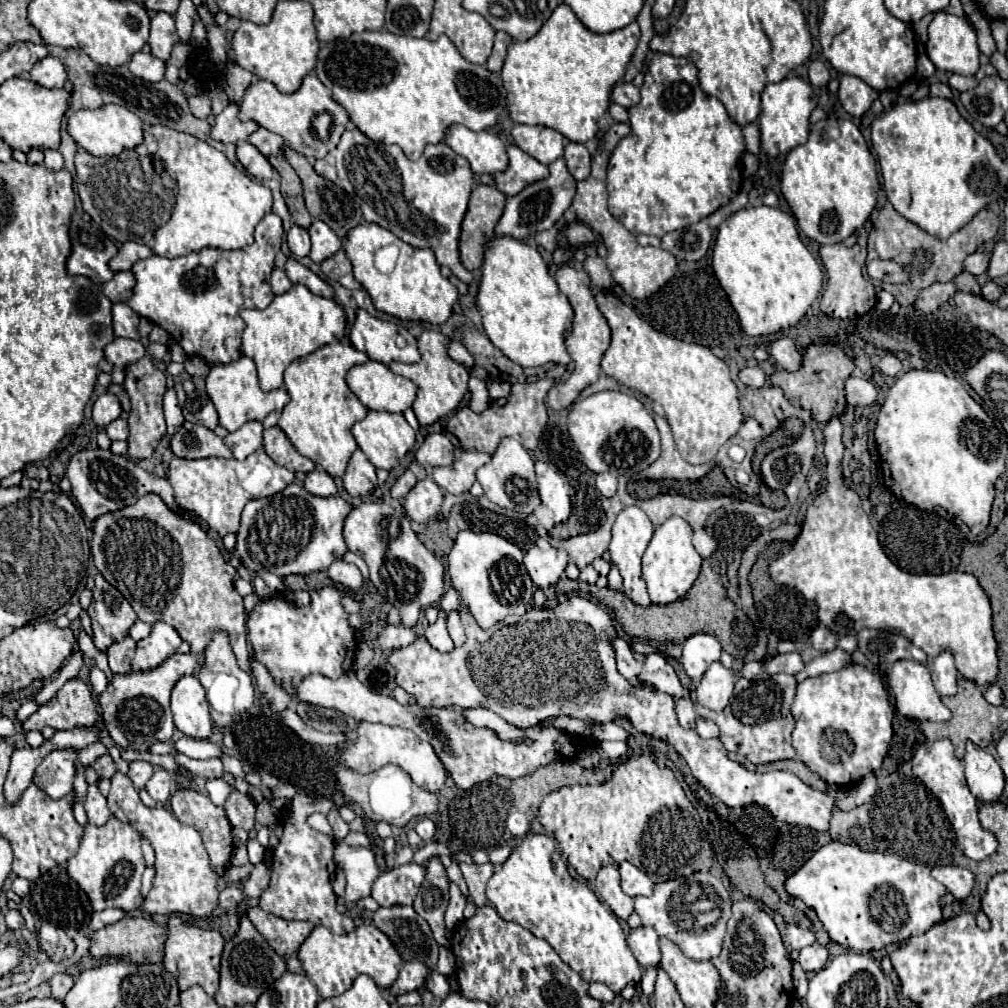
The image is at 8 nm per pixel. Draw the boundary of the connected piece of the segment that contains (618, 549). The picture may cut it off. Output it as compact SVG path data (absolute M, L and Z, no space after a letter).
M626 507L624 511L620 511L620 515L616 517L616 523L612 527L612 541L610 541L610 563L614 567L618 567L622 579L624 579L624 595L630 597L636 605L648 607L650 599L648 599L648 591L646 591L646 583L642 579L642 571L640 571L640 561L642 561L642 553L648 547L650 539L652 539L654 527L648 519L648 515L638 509L638 507Z

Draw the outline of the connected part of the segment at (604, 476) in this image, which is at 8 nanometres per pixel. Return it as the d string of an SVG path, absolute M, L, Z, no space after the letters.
M598 473L596 475L596 489L604 495L604 497L612 497L616 493L618 487L618 477L610 475L610 473Z

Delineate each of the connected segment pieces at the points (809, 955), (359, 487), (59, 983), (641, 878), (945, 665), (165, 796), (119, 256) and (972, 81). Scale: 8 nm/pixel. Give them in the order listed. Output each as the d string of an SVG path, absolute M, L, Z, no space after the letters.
M814 943L810 947L804 947L798 955L798 963L802 965L802 969L806 973L820 971L826 965L826 961L828 961L828 949L818 945L818 943Z
M360 449L354 451L342 481L344 481L344 489L352 497L364 497L364 495L374 491L376 469L374 469L374 465L368 461L368 457Z
M58 973L58 975L52 977L50 985L52 985L52 999L62 1001L66 997L66 993L72 989L74 979L70 975L66 975L66 973Z
M628 861L620 863L620 885L622 885L622 891L630 897L652 895L652 887L654 887L648 875L644 875L638 867L634 867Z
M950 651L940 653L934 661L932 661L932 681L934 687L938 691L938 695L956 695L956 665L954 665L954 657Z
M156 767L154 775L150 777L150 781L146 783L146 791L150 793L150 797L158 803L166 803L170 799L170 793L172 793L172 775L162 769L162 767Z
M124 243L120 249L118 249L118 253L110 259L110 269L114 271L114 273L118 273L118 271L130 271L130 267L136 263L136 261L140 261L140 259L148 259L152 255L152 251L150 251L150 247L146 247L146 245L140 245L140 243Z
M950 75L948 79L948 85L956 91L968 91L968 89L974 89L978 85L976 77L964 77L964 75Z

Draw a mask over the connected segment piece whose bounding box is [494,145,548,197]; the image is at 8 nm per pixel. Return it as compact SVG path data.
M510 145L506 149L510 165L506 167L506 171L498 171L494 173L494 187L498 191L502 191L504 195L516 195L520 193L526 185L544 179L548 175L548 167L540 161L536 161L534 157L530 157L528 153L524 153L518 145Z

